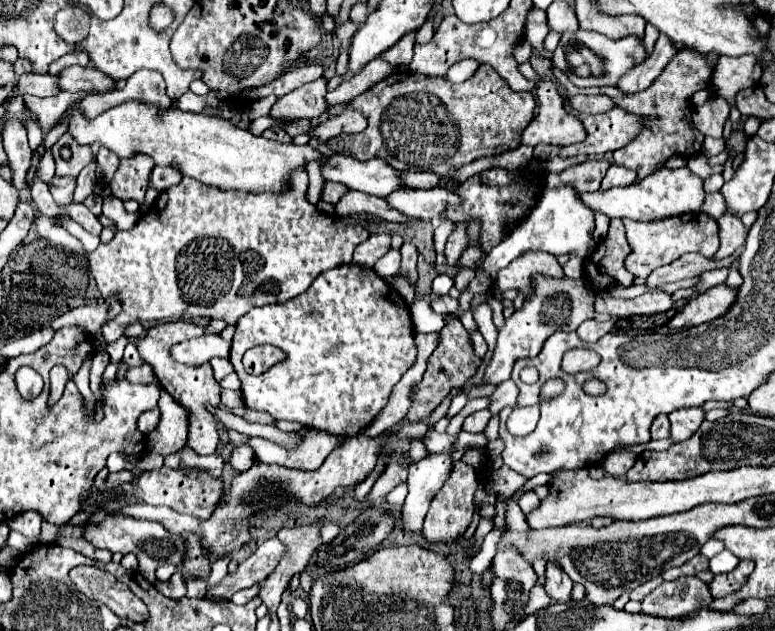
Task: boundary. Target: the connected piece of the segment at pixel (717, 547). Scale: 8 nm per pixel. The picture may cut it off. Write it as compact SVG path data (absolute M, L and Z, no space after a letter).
M712 538L707 541L702 548L700 548L700 553L704 554L708 559L714 557L716 554L720 553L725 549L722 541Z

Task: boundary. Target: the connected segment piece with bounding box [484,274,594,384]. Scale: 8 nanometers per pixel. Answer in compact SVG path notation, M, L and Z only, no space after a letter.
M546 274L532 276L532 292L524 300L522 308L518 308L508 320L506 326L498 332L498 342L494 356L486 368L484 380L490 384L498 384L510 378L512 366L520 358L534 358L544 342L554 332L576 332L578 326L586 320L594 318L594 290L584 280L572 280L568 276L554 278Z

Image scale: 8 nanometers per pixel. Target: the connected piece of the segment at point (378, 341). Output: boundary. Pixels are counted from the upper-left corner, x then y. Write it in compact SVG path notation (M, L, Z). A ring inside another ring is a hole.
M356 264L326 270L314 280L310 290L284 304L252 308L236 322L236 334L230 350L230 362L242 380L242 396L248 408L264 410L276 420L294 420L306 428L334 436L358 436L386 406L390 390L414 360L416 346L410 308L372 268L360 268ZM258 344L272 344L280 348L286 358L268 372L252 376L244 370L242 356L248 348Z

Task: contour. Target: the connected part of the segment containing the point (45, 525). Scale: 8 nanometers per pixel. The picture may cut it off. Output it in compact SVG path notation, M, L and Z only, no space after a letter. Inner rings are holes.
M43 517L40 534L41 543L53 543L55 541L57 531L58 527L46 521L46 519Z

